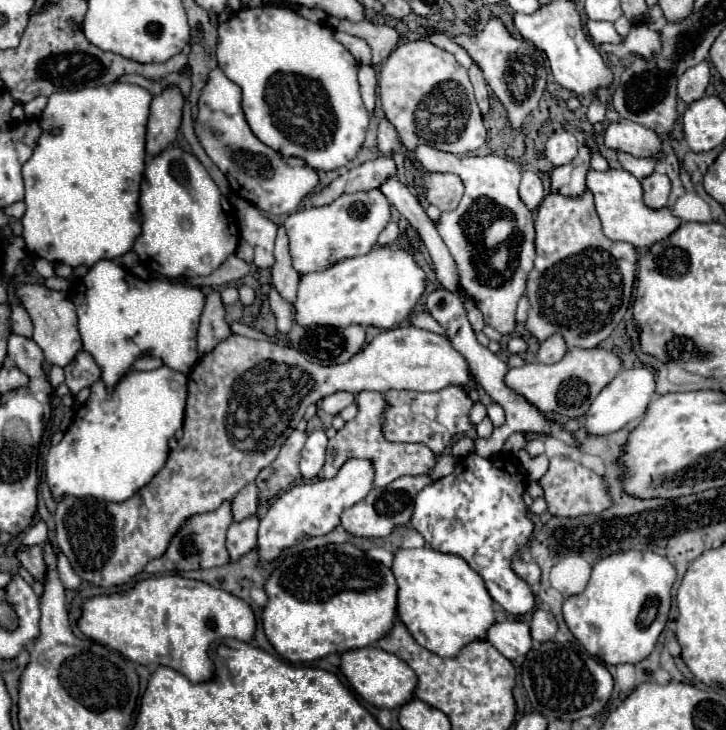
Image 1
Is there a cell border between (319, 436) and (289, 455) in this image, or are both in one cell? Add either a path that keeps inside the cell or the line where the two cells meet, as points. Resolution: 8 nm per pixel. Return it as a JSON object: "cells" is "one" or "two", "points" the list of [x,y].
{"cells":"two","points":[[301,479],[300,456],[303,447],[305,446],[309,431]]}

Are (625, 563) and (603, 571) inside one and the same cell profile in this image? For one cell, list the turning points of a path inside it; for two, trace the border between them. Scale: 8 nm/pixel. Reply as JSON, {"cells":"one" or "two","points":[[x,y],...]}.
{"cells":"one","points":[[613,567]]}

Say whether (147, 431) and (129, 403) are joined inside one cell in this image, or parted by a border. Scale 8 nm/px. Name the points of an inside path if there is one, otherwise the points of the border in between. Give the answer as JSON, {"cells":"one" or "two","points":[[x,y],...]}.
{"cells":"one","points":[[143,417]]}

